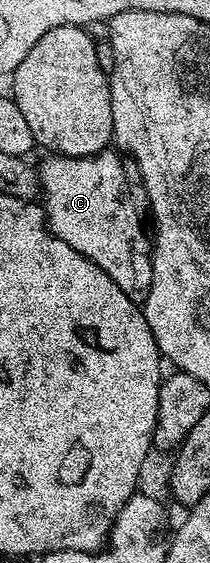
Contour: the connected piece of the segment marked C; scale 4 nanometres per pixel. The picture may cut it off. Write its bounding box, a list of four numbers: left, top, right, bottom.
[38,150,152,298]

